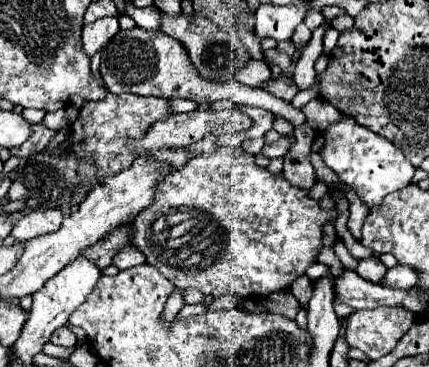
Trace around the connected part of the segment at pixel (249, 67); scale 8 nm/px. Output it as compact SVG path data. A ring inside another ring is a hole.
M250 60L236 74L238 82L242 82L246 86L254 86L254 88L262 86L268 78L270 78L270 68L266 66L266 62L258 62L258 60Z

